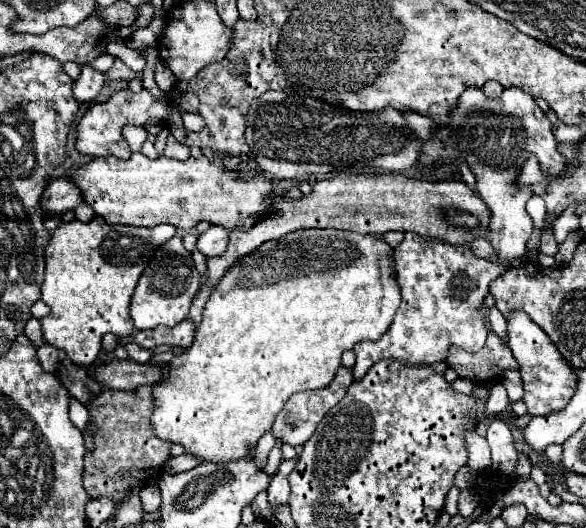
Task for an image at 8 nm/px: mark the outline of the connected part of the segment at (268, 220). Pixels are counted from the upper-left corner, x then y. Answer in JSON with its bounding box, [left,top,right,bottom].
[207,174,491,286]

